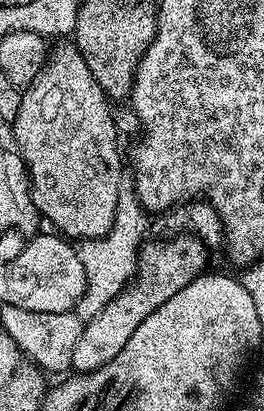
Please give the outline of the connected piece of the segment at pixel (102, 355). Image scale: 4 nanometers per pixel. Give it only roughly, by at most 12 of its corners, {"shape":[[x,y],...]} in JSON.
{"shape":[[152,240],[136,274],[74,348],[72,368],[110,362],[158,306],[205,271],[205,245]]}

